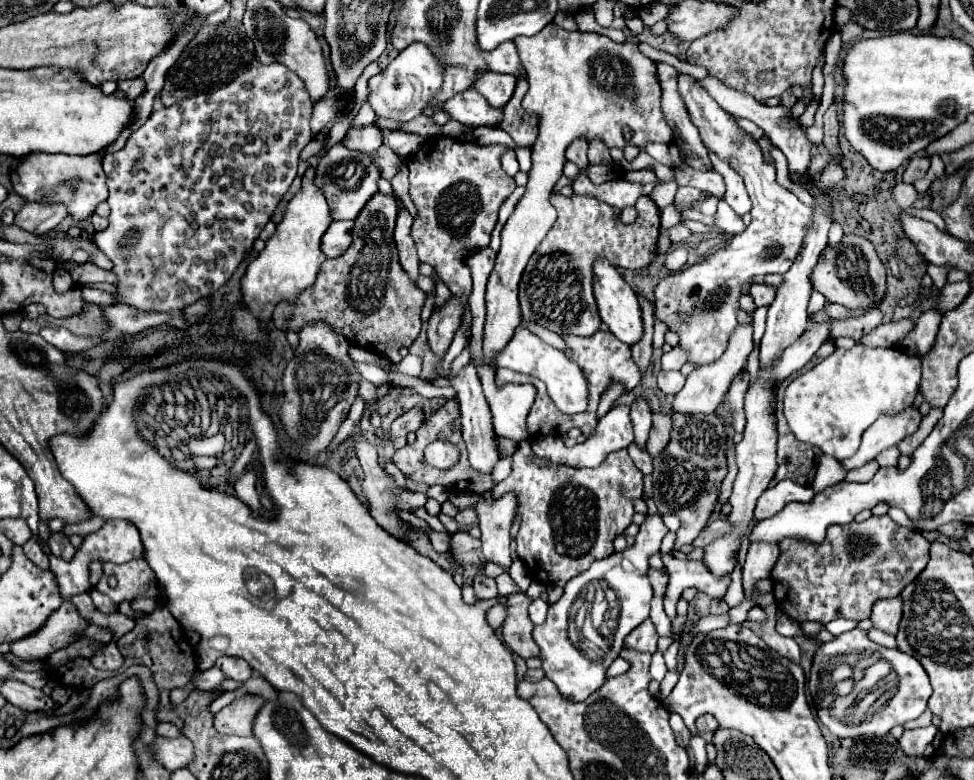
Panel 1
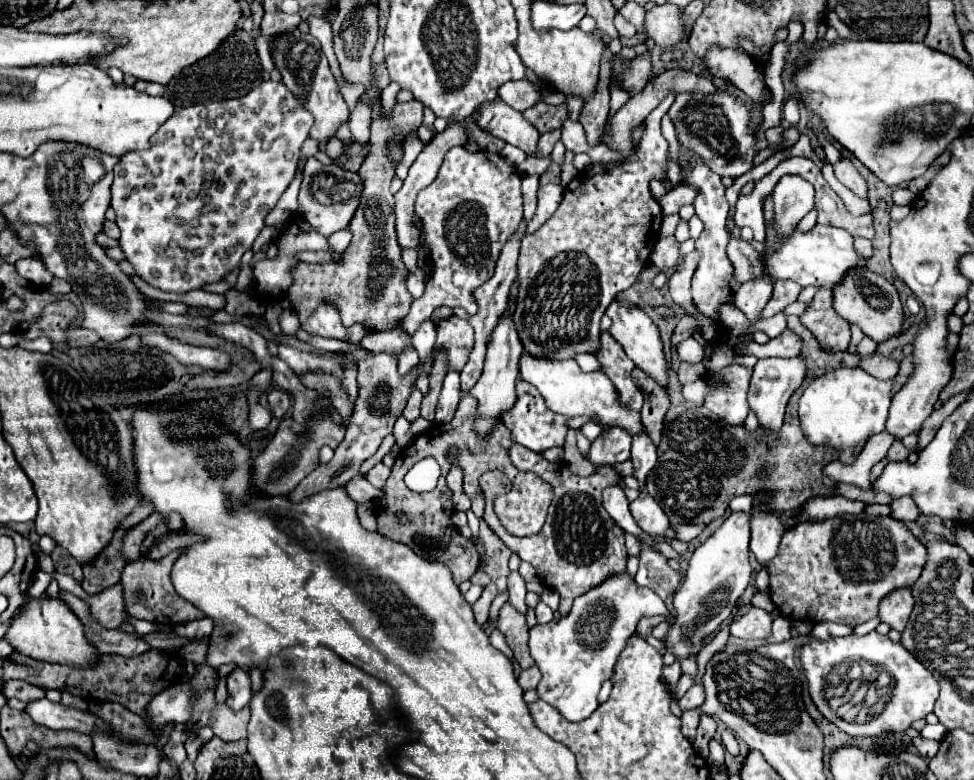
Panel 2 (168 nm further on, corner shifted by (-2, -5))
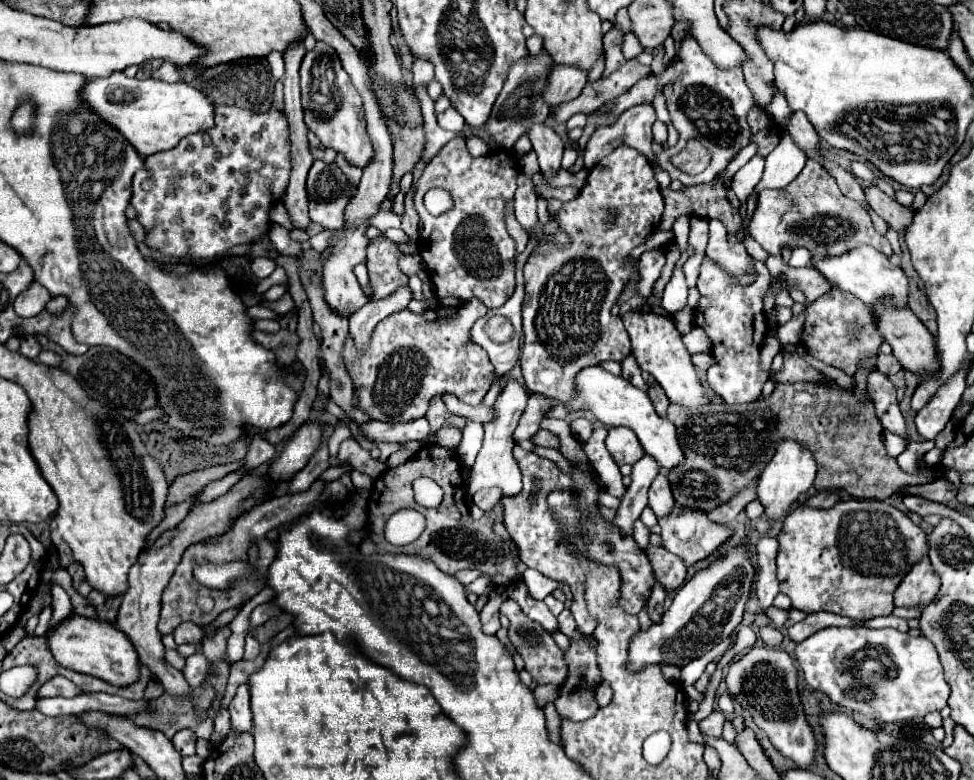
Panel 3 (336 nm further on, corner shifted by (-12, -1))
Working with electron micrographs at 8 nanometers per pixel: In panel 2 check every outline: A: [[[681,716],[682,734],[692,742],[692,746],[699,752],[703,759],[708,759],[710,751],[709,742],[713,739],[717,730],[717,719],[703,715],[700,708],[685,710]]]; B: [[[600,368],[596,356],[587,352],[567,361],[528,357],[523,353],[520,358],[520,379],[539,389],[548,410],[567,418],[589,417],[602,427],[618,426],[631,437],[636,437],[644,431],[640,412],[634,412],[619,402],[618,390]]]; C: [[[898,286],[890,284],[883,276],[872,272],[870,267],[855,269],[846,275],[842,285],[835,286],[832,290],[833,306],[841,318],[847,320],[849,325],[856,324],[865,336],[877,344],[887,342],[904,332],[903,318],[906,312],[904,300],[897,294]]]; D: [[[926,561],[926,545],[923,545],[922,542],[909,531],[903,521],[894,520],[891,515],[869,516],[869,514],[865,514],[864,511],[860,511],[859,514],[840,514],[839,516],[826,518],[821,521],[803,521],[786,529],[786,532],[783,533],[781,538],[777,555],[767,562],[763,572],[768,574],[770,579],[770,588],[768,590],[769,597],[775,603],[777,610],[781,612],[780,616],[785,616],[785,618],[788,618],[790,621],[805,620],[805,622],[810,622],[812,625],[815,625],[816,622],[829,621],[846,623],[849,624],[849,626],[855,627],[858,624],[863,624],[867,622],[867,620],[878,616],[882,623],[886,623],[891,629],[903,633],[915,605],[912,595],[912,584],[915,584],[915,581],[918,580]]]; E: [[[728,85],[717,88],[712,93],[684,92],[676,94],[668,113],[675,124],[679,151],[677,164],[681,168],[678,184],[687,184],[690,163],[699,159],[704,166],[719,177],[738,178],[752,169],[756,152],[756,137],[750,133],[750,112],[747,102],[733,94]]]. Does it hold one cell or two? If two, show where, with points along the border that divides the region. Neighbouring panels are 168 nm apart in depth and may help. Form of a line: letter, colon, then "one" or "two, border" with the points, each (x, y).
A: two, border (703, 715), (698, 721), (692, 743)
B: two, border (572, 359), (584, 371), (600, 371)
C: one
D: two, border (911, 587), (905, 586), (893, 589), (878, 604), (877, 615)
E: one

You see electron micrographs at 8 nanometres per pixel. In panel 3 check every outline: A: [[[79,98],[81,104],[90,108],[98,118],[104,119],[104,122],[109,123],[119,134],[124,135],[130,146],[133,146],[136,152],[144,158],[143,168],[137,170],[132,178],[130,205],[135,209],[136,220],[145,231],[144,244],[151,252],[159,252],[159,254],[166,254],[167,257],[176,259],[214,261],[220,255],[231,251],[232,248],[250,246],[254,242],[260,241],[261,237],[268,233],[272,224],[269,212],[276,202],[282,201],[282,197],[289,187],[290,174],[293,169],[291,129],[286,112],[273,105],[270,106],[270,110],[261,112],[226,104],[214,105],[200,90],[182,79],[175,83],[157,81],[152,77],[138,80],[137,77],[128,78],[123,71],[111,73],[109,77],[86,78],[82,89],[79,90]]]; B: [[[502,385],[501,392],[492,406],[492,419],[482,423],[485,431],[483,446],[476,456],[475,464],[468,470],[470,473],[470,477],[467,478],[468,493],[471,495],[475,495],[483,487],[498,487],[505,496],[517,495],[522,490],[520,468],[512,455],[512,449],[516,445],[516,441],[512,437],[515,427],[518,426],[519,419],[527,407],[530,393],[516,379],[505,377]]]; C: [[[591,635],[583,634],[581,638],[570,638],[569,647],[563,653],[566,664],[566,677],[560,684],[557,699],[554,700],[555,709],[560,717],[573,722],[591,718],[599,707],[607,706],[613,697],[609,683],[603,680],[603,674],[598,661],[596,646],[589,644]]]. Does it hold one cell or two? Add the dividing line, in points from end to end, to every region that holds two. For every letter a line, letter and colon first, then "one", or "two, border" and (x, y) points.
A: two, border (214, 105), (213, 124), (210, 127), (189, 133), (171, 149), (150, 153), (144, 159)
B: one
C: two, border (604, 681), (595, 691), (595, 699), (600, 706)

